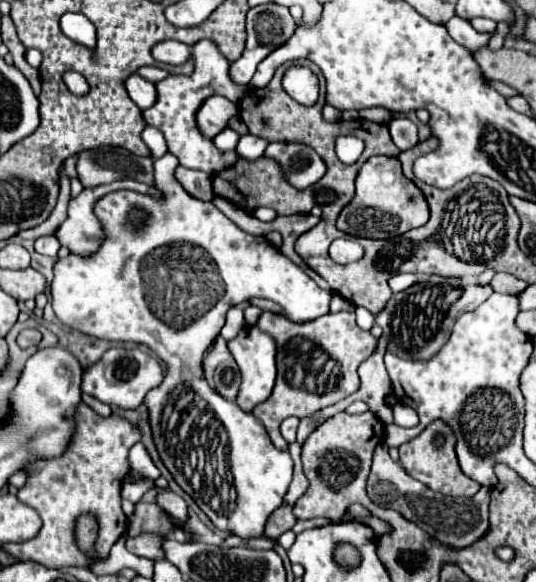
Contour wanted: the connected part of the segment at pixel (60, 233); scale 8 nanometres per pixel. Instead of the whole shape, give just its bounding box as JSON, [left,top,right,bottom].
[55,179,157,255]

